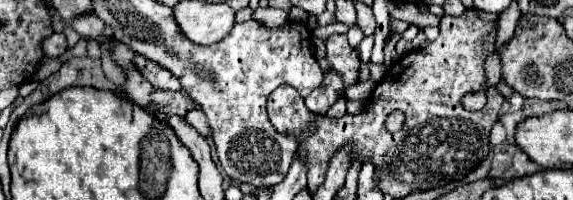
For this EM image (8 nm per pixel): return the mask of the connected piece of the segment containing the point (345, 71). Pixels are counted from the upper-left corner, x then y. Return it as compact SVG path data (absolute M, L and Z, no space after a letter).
M331 35L327 41L327 61L331 69L341 75L345 87L359 83L359 53L347 43L347 35Z

